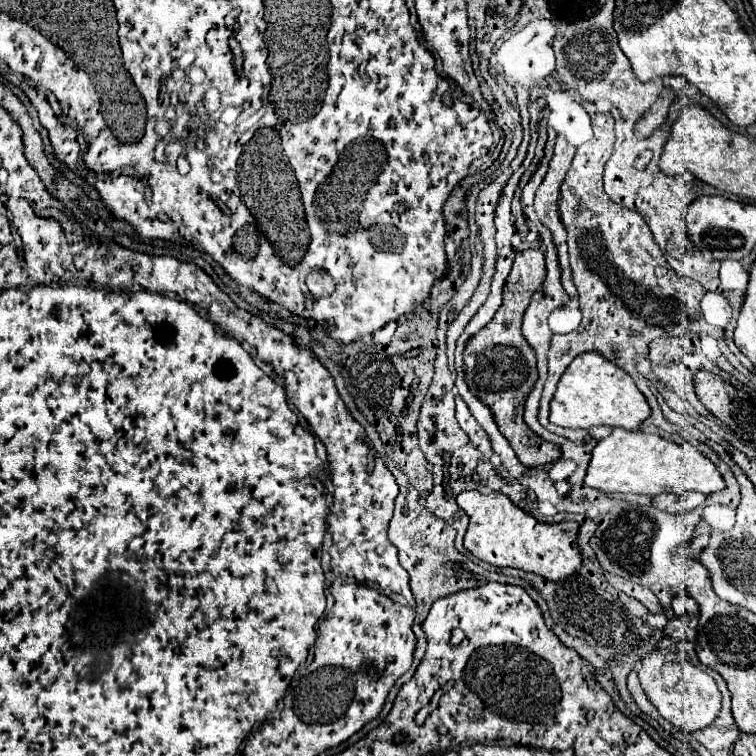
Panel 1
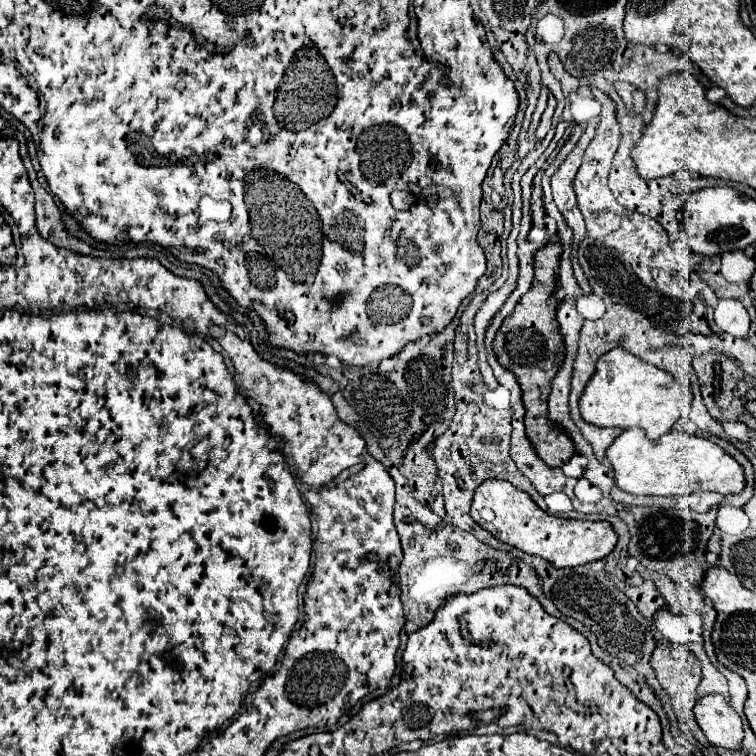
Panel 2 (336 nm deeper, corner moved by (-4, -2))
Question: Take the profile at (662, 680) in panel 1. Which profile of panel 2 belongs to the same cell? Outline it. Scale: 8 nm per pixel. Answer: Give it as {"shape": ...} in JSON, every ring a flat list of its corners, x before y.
{"shape":[[708,694,696,704,696,720,712,746,728,750,742,748,742,720,728,700,720,694]]}

